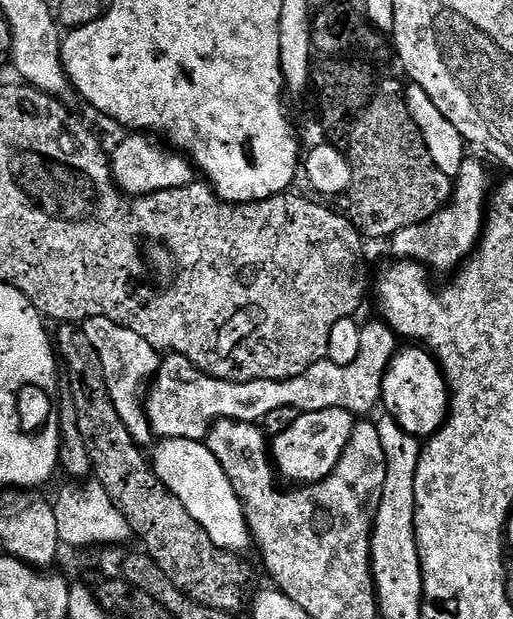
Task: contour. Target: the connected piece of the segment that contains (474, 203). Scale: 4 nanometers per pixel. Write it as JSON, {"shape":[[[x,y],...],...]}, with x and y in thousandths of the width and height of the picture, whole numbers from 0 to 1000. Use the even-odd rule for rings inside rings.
{"shape":[[[910,250],[897,268],[897,279],[887,286],[883,317],[856,344],[782,370],[760,384],[766,415],[813,423],[848,441],[875,444],[893,436],[920,414],[943,378],[955,309],[951,276],[930,255]]]}

